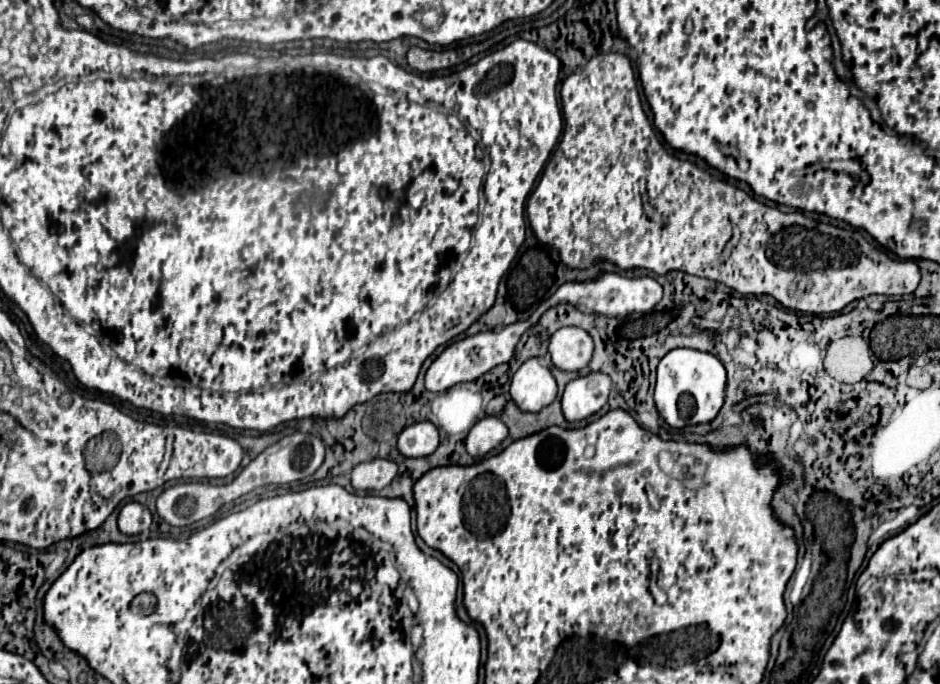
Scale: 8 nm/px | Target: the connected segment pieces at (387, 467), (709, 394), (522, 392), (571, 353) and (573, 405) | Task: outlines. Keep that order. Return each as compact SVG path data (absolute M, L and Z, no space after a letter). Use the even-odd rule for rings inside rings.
M377 458L355 466L351 470L351 484L355 490L381 490L395 478L395 474L397 464L393 460Z
M673 348L657 364L657 410L673 428L681 428L689 422L711 422L723 406L725 382L725 368L713 354L693 348Z
M529 358L513 374L511 398L523 412L537 412L551 404L557 396L557 382L551 370L539 362L539 358Z
M559 328L549 342L549 354L557 368L561 370L581 370L589 364L593 354L591 336L579 328Z
M589 372L567 382L563 392L563 414L569 422L583 420L597 410L603 408L607 402L611 380L603 372Z

